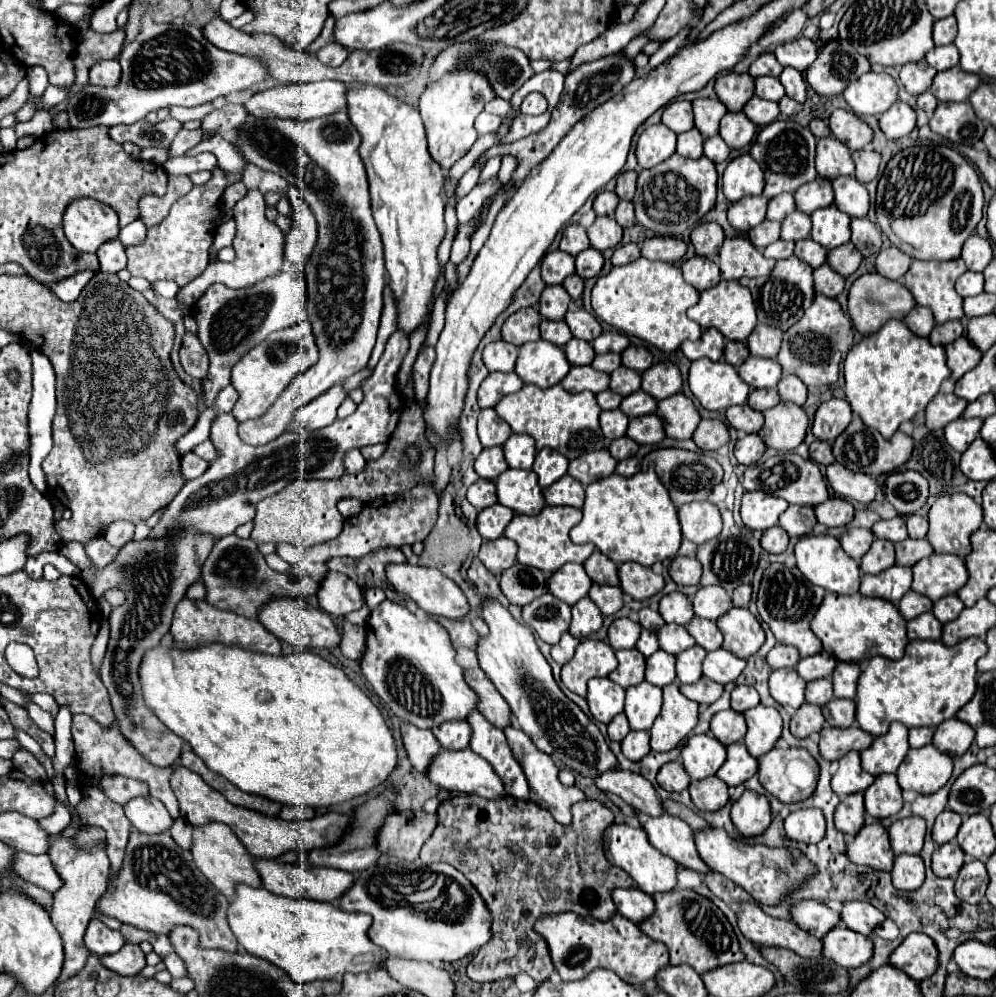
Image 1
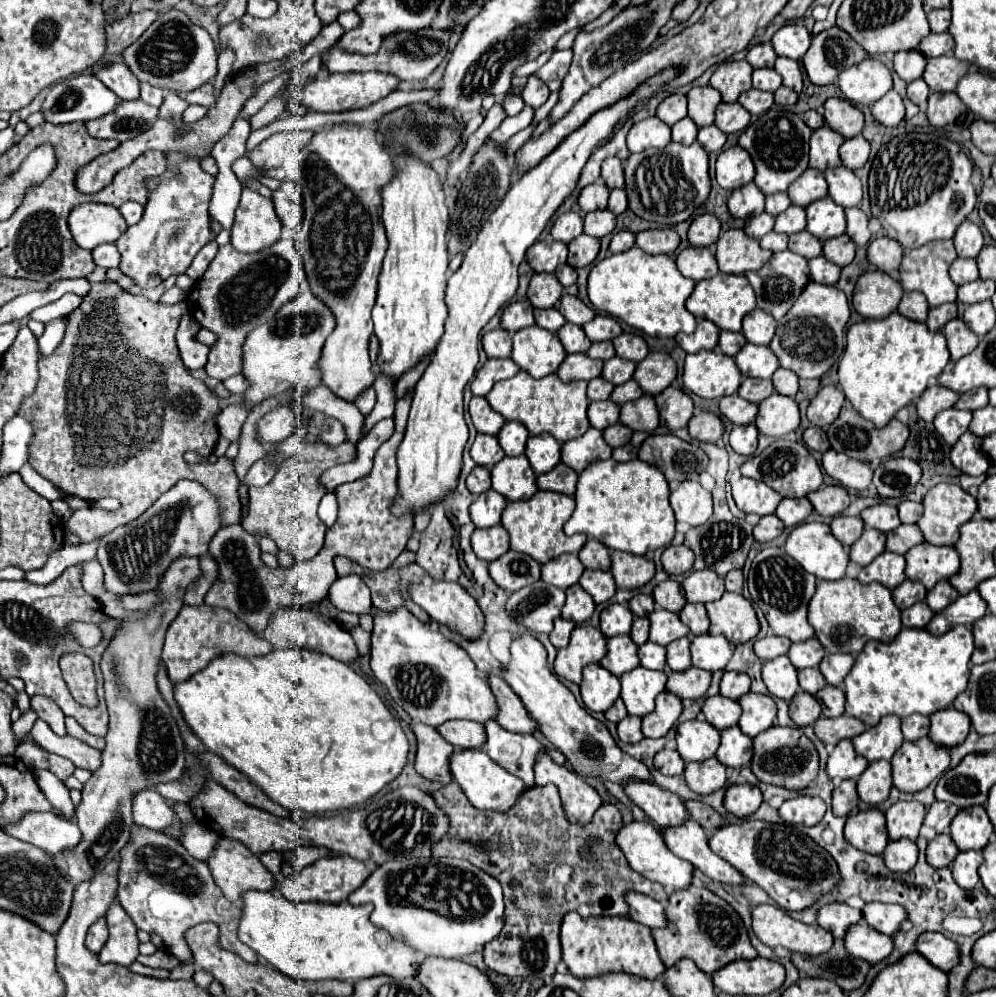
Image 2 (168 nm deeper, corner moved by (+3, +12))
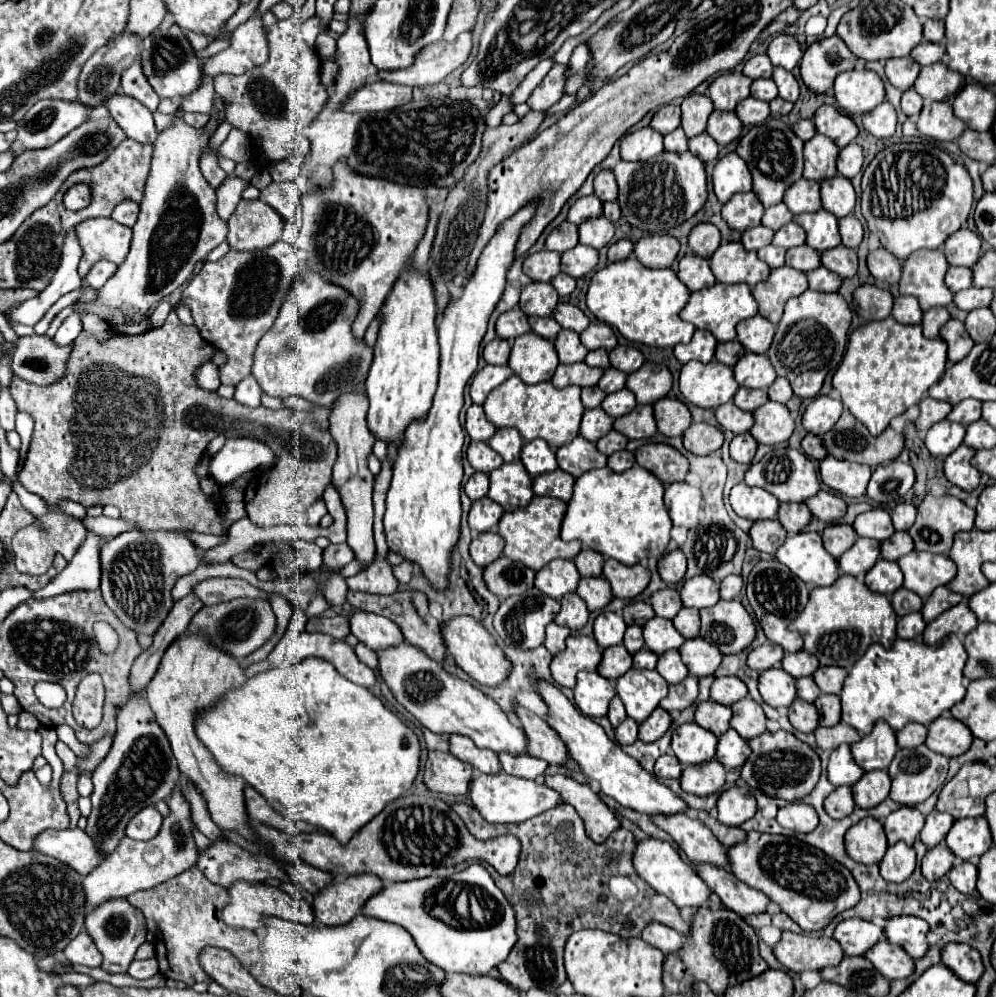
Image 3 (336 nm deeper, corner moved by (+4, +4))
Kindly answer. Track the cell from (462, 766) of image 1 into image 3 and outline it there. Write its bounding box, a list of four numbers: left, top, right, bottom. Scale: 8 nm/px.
[469,773,561,823]

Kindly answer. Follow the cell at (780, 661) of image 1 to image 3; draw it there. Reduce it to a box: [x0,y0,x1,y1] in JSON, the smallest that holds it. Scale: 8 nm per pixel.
[747,643,785,671]

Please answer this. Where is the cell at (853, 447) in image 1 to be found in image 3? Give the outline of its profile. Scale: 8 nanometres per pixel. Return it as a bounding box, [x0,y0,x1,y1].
[823,409,905,467]

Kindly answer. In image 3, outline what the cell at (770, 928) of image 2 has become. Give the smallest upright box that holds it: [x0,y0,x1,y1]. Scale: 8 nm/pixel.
[773,931,843,971]

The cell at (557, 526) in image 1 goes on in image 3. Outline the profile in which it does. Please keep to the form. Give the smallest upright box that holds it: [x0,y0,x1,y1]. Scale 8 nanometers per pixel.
[499,497,583,571]

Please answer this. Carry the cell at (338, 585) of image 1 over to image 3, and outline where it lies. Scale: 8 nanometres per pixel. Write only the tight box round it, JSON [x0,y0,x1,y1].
[349,609,403,651]

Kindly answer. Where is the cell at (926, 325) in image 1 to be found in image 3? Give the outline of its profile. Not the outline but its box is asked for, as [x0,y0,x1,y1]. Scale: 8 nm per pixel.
[891,297,923,325]

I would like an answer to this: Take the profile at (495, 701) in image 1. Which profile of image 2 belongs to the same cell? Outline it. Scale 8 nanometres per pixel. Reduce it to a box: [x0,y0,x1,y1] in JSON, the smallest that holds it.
[488,675,538,735]

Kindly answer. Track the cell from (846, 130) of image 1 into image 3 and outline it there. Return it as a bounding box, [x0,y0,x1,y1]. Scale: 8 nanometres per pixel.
[813,105,859,147]

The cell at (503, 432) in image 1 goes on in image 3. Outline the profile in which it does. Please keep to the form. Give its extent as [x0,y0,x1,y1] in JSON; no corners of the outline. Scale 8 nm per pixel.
[465,405,497,441]

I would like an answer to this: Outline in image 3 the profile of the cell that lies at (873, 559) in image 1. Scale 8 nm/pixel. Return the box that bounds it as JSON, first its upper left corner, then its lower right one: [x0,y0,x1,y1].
[839,537,881,575]

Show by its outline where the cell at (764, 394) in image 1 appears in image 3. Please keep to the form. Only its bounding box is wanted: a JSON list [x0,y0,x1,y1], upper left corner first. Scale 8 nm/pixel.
[735,387,769,411]

